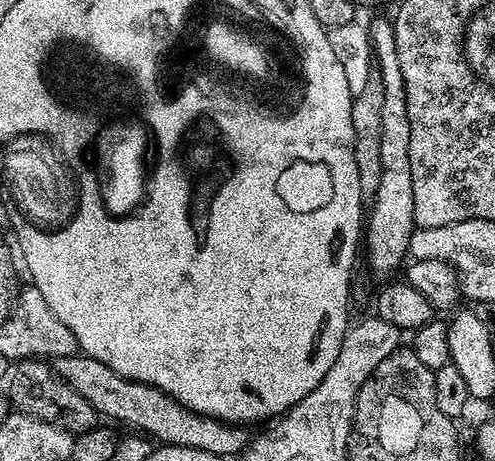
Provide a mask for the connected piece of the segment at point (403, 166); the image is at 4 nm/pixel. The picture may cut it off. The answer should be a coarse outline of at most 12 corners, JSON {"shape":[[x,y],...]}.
{"shape":[[389,17],[369,23],[384,84],[380,184],[364,222],[364,262],[390,274],[414,225],[404,72]]}

